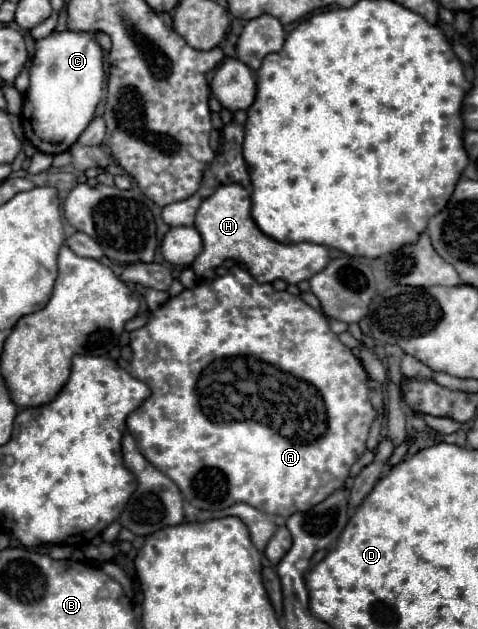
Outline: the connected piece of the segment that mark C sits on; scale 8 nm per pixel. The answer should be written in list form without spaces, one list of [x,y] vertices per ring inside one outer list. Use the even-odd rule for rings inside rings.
[[[50,34],[38,44],[38,52],[32,60],[30,70],[30,86],[24,94],[24,106],[22,106],[22,128],[26,140],[44,154],[60,154],[66,152],[80,134],[88,128],[88,124],[94,118],[96,106],[102,98],[104,88],[104,64],[102,64],[102,48],[92,42],[92,34]]]

